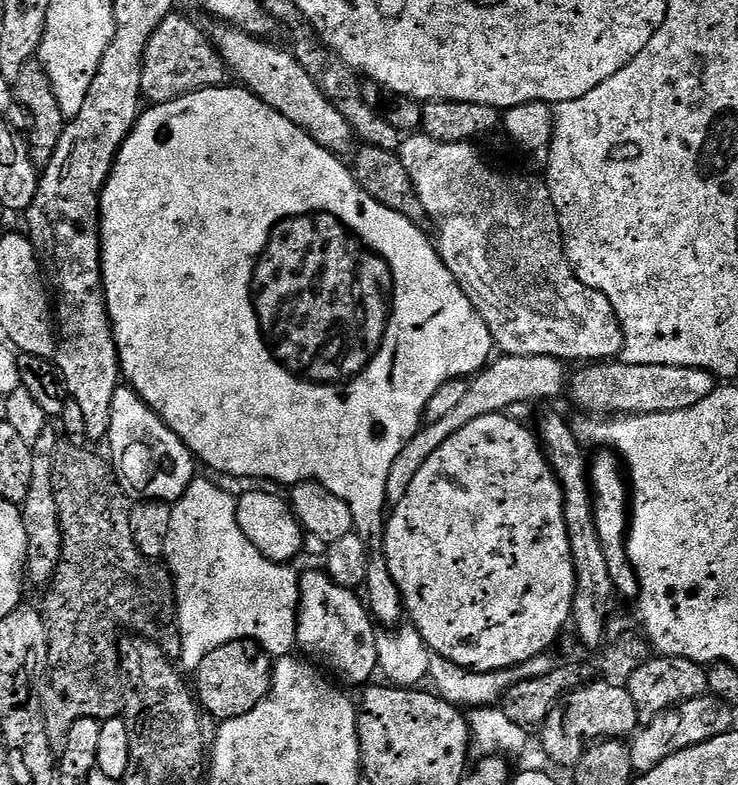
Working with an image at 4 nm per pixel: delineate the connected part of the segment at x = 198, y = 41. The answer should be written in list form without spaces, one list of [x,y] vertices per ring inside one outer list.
[[[188,18],[183,23],[169,21],[164,31],[153,36],[153,60],[146,64],[146,96],[153,100],[153,105],[167,104],[169,100],[203,88],[218,88],[227,81],[224,79],[230,76],[230,69],[207,31],[203,32]]]

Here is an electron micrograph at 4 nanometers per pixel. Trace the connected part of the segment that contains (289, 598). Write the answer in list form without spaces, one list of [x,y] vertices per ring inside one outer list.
[[[198,478],[193,481],[192,486],[186,491],[184,496],[178,500],[175,505],[171,507],[171,517],[177,524],[172,530],[173,536],[170,545],[169,559],[174,568],[174,582],[173,587],[181,594],[184,603],[183,613],[187,617],[196,616],[194,620],[198,622],[198,630],[204,630],[204,644],[206,646],[216,646],[218,649],[223,649],[230,644],[250,642],[253,639],[254,643],[261,645],[261,647],[273,657],[279,658],[281,656],[289,655],[298,644],[298,631],[299,631],[299,613],[301,605],[301,593],[299,588],[299,575],[290,569],[289,565],[272,559],[267,553],[263,552],[263,549],[251,541],[248,544],[244,544],[244,539],[248,536],[247,529],[243,529],[240,532],[236,532],[236,528],[242,525],[242,520],[232,520],[232,508],[239,505],[239,499],[227,492],[225,496],[220,496],[221,485],[217,483],[210,483],[203,478]]]

